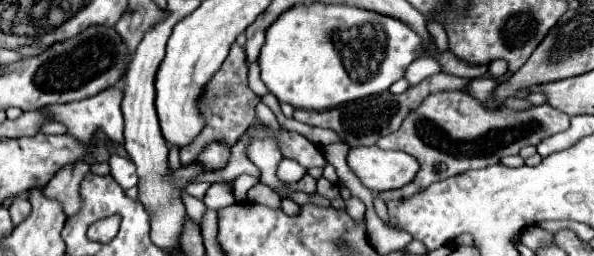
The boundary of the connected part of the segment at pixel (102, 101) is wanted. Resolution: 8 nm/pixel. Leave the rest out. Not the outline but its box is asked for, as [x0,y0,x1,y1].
[41,88,123,144]

